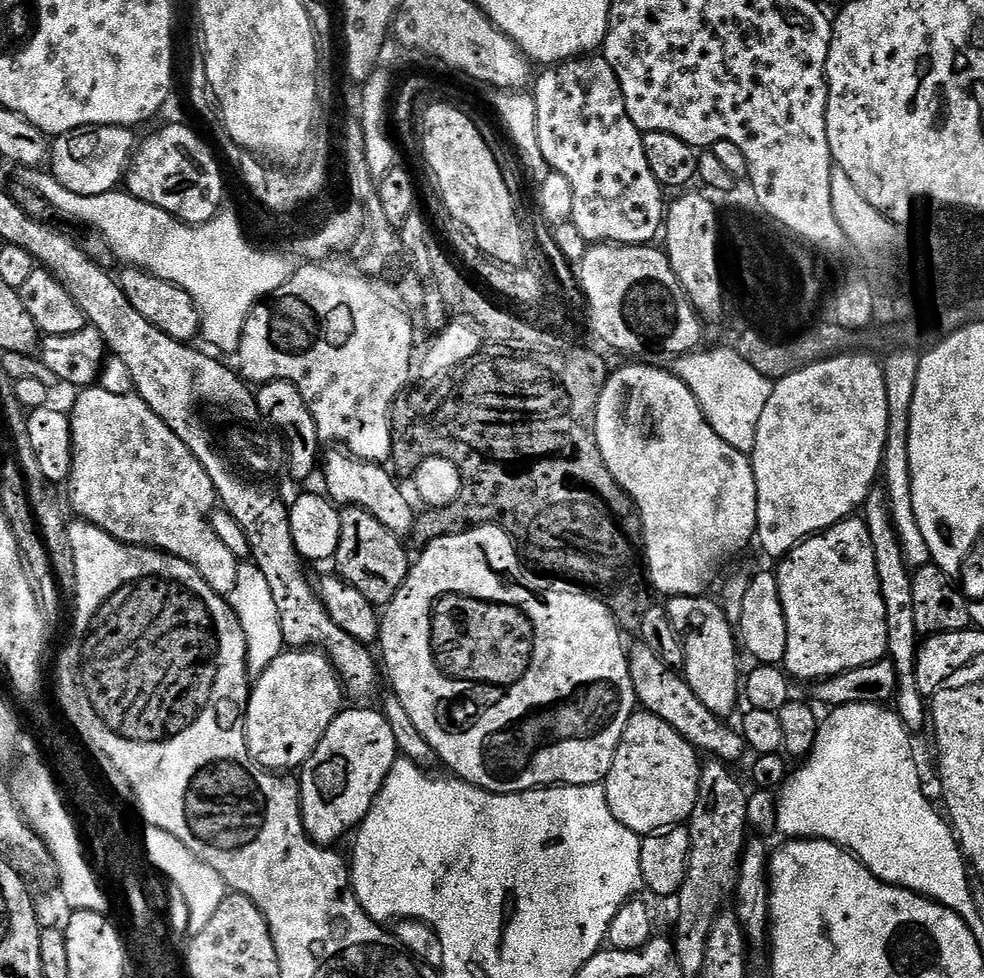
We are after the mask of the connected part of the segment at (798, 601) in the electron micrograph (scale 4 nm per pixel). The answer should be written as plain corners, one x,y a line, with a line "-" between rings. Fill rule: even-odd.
849,518
830,526
824,532
817,532
803,540
793,552
779,561
780,568
775,569
778,582
778,594
782,598
782,610
786,614
786,654
784,655
783,669
793,681
808,680
807,682
819,682
829,680
831,676
842,674
846,670
854,670
858,666
866,666
870,662
878,662
888,655
886,607
882,598
882,590
879,589
878,571
874,560
874,549
870,542
870,532
863,519

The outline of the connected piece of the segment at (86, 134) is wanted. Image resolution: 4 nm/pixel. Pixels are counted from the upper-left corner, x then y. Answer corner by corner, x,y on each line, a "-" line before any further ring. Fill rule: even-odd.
106,126
105,128
81,128
79,132
68,132
57,136
50,144
50,171
52,176
62,182
66,190
83,196
97,196
117,191
121,187
128,164
132,161
132,153
136,151
138,136
132,128

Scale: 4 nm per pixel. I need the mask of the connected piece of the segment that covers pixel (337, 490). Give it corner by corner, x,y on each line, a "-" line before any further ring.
332,446
323,453
322,472
323,468
323,491
333,504
366,510
374,514
374,518
378,518
386,530
401,538
407,537
407,532
416,528
417,509
412,509
407,494
396,485
395,478
387,472
389,469
385,465
353,456
343,447

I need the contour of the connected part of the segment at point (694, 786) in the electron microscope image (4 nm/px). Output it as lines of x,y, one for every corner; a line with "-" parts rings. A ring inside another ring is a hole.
637,710
626,722
610,774
604,779
606,802
610,802
614,818
641,838
683,825
691,817
698,798
701,767
701,757
678,730
666,726
654,714

